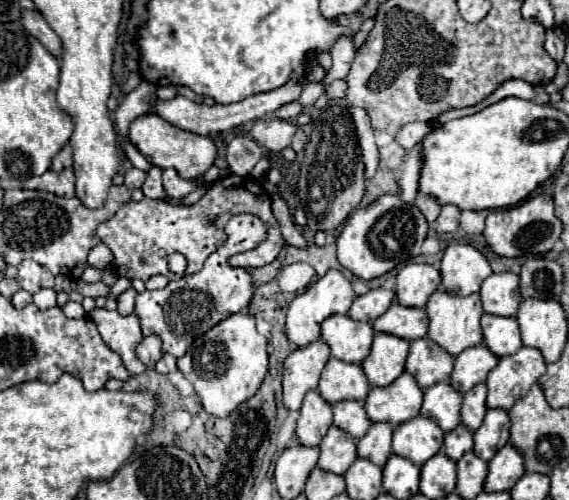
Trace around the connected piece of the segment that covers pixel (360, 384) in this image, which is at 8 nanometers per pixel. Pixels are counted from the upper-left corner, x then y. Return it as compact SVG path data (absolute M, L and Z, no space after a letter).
M329 359L317 387L319 395L329 403L339 401L363 401L369 393L369 381L359 365L341 363L339 359Z

